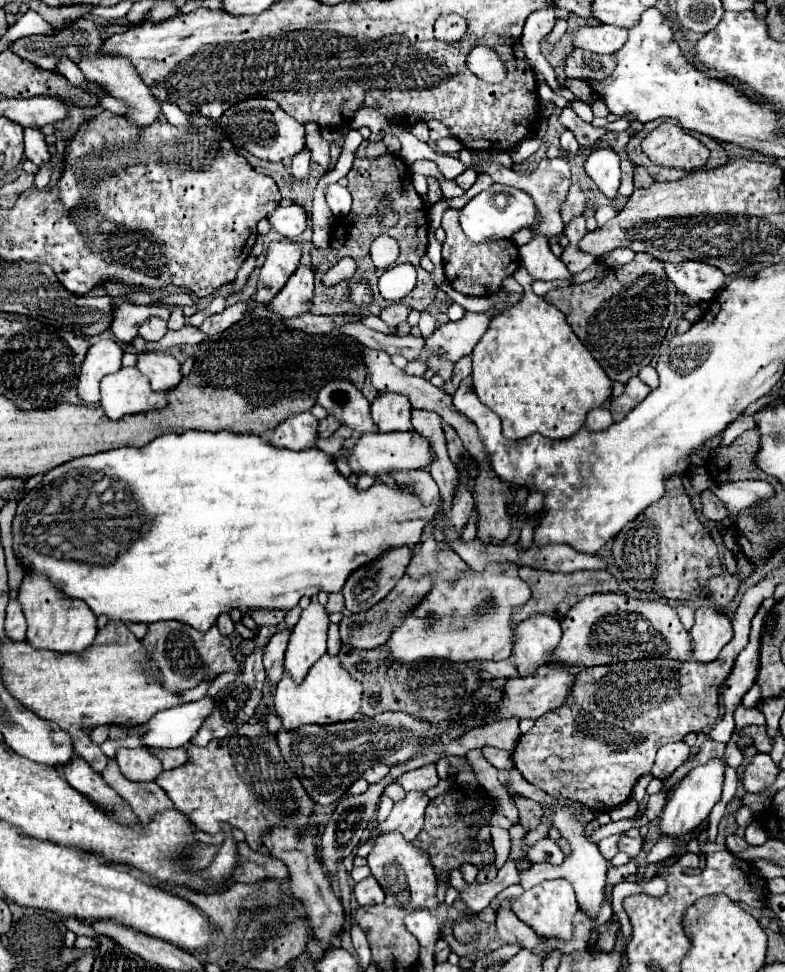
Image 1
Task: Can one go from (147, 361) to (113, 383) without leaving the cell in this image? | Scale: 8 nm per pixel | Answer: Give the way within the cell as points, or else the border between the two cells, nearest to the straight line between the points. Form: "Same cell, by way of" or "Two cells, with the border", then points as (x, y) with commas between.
Two cells, with the border (136, 367), (142, 374), (146, 375), (154, 392), (165, 393)

